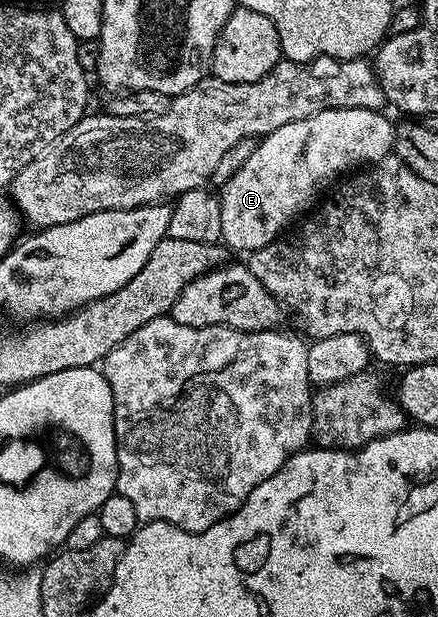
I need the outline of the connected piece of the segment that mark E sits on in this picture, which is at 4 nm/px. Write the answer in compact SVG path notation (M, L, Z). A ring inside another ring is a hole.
M339 108L283 124L283 128L275 128L275 132L264 135L258 141L255 152L251 152L247 164L243 164L243 168L239 168L239 172L235 172L235 176L231 176L229 183L220 191L224 245L233 252L252 252L277 241L290 229L289 222L296 223L302 217L301 210L308 211L330 189L329 182L336 183L342 175L354 168L390 157L394 133L395 122L381 110Z

